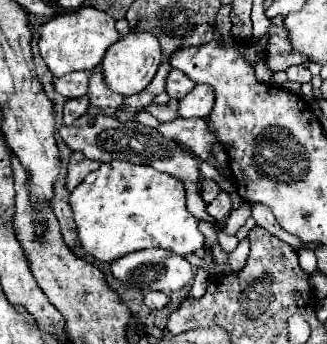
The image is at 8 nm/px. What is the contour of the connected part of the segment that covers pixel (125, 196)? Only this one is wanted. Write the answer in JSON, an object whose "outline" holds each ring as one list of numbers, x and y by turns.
{"outline":[[124,159,102,163,70,193,70,207,82,249,102,263,148,247,166,249,176,255,204,247,198,219,186,211,184,183,144,163]]}

